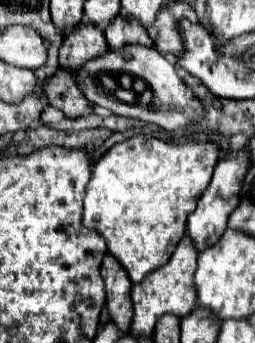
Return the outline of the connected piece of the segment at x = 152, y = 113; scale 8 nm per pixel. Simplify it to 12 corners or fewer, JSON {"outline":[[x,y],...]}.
{"outline":[[109,49],[77,73],[91,103],[177,131],[203,103],[157,49]]}

